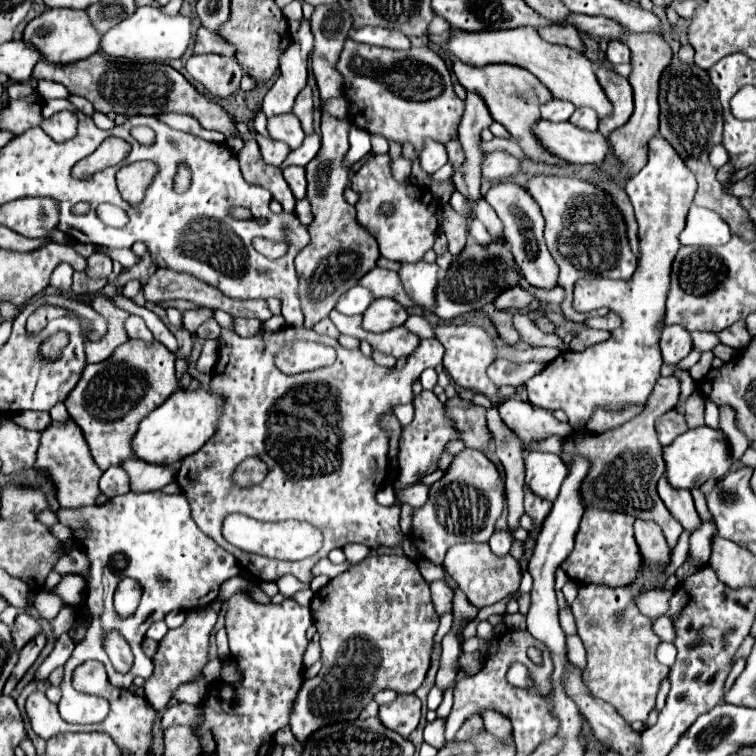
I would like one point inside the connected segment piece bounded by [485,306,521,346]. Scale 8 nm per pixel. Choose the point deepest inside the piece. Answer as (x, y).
(503, 321)

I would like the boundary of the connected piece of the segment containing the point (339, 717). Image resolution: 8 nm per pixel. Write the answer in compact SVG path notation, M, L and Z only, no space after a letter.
M369 554L363 562L355 564L345 574L335 576L313 596L311 614L321 636L323 668L315 678L303 682L291 708L289 724L299 742L305 742L311 732L325 724L355 720L379 690L393 688L399 694L409 694L423 684L431 664L431 652L435 646L433 638L439 628L439 616L431 602L429 582L421 576L415 560L393 554Z

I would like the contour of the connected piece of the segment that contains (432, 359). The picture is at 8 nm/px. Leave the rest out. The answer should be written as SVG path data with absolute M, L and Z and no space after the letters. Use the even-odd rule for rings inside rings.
M285 326L275 332L263 328L257 336L251 338L241 338L233 330L221 328L221 336L217 342L219 342L219 358L211 372L209 388L213 392L223 392L225 396L223 418L219 422L219 430L205 446L181 460L181 468L175 478L191 504L191 514L197 526L207 536L211 536L221 548L233 554L243 570L247 570L255 580L261 582L275 582L285 574L293 574L303 584L311 584L313 580L311 570L319 562L319 558L327 556L327 552L331 552L333 548L343 548L345 544L351 542L359 542L369 548L399 546L405 538L399 528L399 506L381 506L375 500L377 492L385 486L389 478L389 458L387 458L389 430L381 424L381 418L393 414L395 406L413 402L413 382L425 368L435 368L437 364L441 364L445 350L443 344L439 344L437 338L425 338L417 346L417 350L407 358L407 364L399 370L379 366L375 364L373 358L367 358L361 350L347 350L337 340L329 336L317 336L313 330L305 328ZM295 338L309 338L309 340L319 338L321 342L333 346L337 350L337 364L295 376L285 376L273 364L273 356L281 348L281 344ZM251 456L261 458L271 468L261 484L241 488L233 482L233 472L243 460ZM229 514L245 514L261 522L275 522L275 520L309 522L321 530L323 548L315 556L297 562L285 562L243 552L233 544L229 544L227 540L223 540L221 524Z

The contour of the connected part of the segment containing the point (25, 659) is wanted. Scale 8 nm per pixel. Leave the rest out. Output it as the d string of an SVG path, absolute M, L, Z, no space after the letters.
M39 634L39 636L35 636L29 644L25 644L25 646L21 648L21 652L19 652L19 664L15 666L13 674L9 676L9 680L7 680L5 688L3 688L3 694L5 694L5 696L13 692L13 688L17 686L17 682L19 682L19 680L25 676L25 672L35 664L35 660L39 658L39 654L41 654L41 650L45 648L45 644L47 644L47 638L45 638L43 634Z

